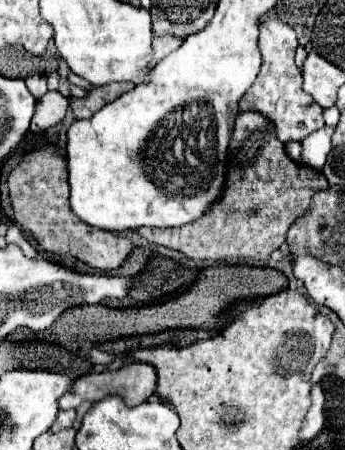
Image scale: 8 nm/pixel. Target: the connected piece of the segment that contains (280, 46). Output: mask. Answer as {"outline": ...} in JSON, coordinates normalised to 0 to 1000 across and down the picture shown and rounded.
{"outline":[[[780,40],[757,49],[751,71],[757,71],[751,111],[762,124],[762,142],[757,142],[757,160],[745,178],[733,182],[733,191],[693,222],[693,253],[751,249],[797,280],[797,298],[809,316],[820,320],[849,316],[849,311],[872,316],[919,284],[936,284],[942,271],[930,258],[936,240],[925,240],[925,231],[913,231],[913,222],[901,222],[901,213],[890,213],[872,200],[872,160],[855,142],[861,76],[843,53],[826,53],[809,40]]]}

